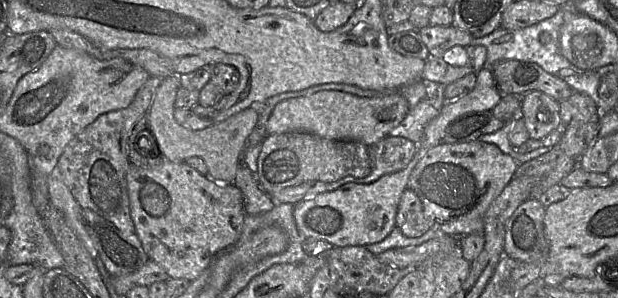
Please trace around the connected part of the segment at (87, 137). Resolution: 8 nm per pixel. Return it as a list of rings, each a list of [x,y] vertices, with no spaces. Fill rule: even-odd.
[[[150,76],[127,108],[97,117],[67,144],[57,164],[63,182],[80,207],[96,212],[124,234],[135,233],[126,182],[128,140],[136,122],[147,114],[161,80]]]

